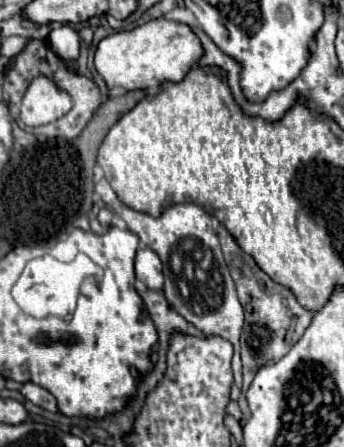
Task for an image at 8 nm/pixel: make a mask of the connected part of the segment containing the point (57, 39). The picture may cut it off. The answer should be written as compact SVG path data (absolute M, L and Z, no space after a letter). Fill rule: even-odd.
M60 26L50 32L50 48L64 60L76 60L80 50L80 36L70 26Z

